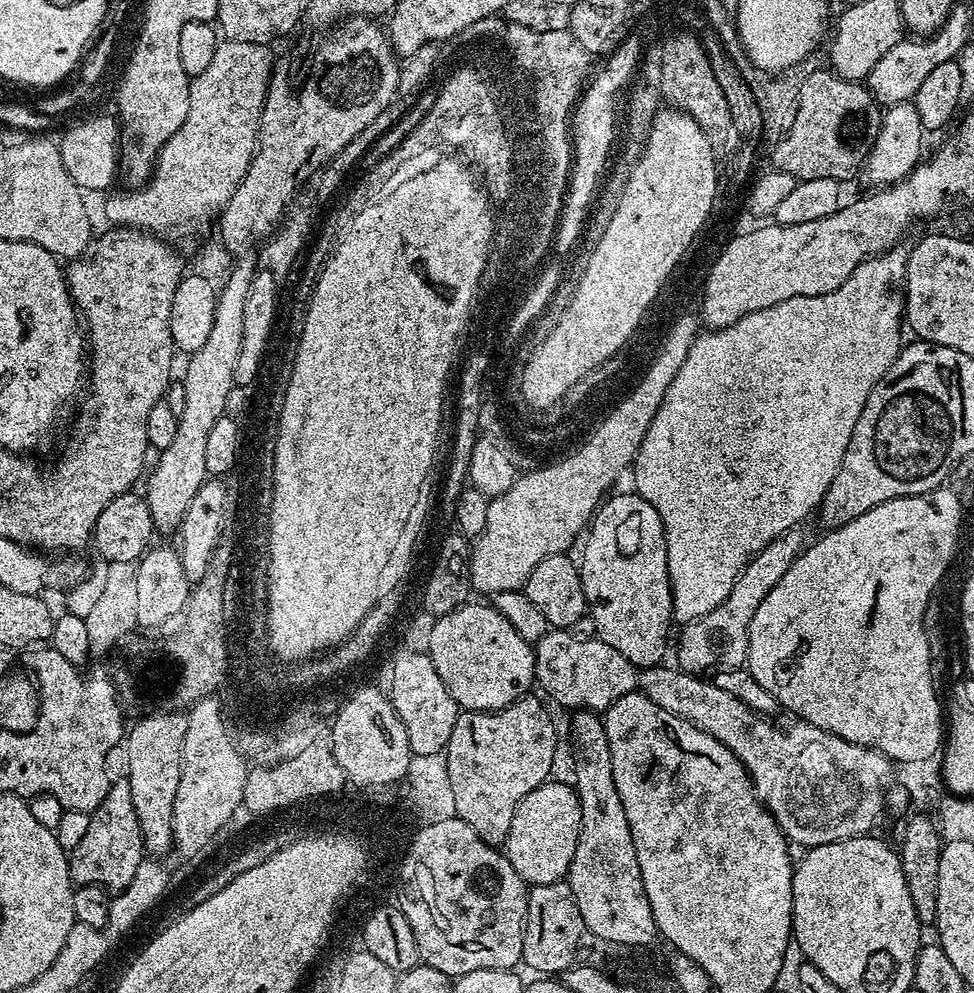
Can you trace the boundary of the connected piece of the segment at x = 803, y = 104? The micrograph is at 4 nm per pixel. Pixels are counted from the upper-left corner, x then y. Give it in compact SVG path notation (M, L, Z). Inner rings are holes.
M831 70L812 72L800 84L800 97L796 100L796 113L792 116L792 125L788 133L772 148L773 169L796 177L797 181L810 178L834 178L847 182L852 175L864 167L864 160L872 148L874 138L880 129L881 105L873 99L863 83L844 80Z

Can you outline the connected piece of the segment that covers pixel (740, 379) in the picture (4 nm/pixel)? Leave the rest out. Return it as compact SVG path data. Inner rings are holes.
M901 242L878 256L869 256L863 260L854 274L850 274L850 278L846 278L838 290L830 290L830 294L786 298L786 302L754 310L754 314L746 314L725 328L701 331L690 346L686 362L682 362L678 374L674 374L674 382L670 382L666 398L662 398L662 406L658 406L650 422L650 430L646 430L646 438L642 438L642 446L630 465L630 476L632 472L632 480L636 483L636 495L650 502L650 506L658 510L658 518L662 518L666 534L668 577L672 587L672 618L677 625L694 622L710 614L710 610L722 606L752 557L782 533L791 532L800 526L811 512L813 515L819 509L826 490L830 490L830 482L834 482L834 474L838 474L838 466L842 466L846 446L850 446L850 434L854 434L854 422L858 422L858 414L862 414L862 406L866 406L870 390L882 378L882 374L890 370L894 358L900 353L900 324L902 328L904 316L900 287L908 269L909 251L909 245Z

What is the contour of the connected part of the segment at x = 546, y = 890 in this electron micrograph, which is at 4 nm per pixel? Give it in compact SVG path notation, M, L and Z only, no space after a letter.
M567 879L529 887L522 946L523 967L533 968L536 974L562 974L576 964L585 963L591 957L588 955L592 952L592 945L593 936L574 902L574 893Z

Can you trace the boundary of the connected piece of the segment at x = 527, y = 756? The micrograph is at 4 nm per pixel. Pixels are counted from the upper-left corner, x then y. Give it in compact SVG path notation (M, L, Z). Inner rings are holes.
M535 694L515 700L509 708L497 712L461 711L450 733L450 742L444 752L449 770L450 784L454 790L456 815L482 842L493 846L507 845L510 822L514 822L514 810L538 786L542 786L553 775L552 763L556 760L556 724L544 704Z

